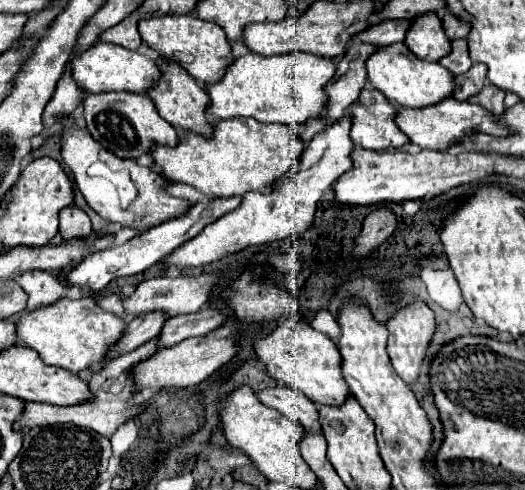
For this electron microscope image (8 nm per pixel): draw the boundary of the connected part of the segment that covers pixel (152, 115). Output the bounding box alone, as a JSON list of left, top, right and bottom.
[83,92,177,158]

